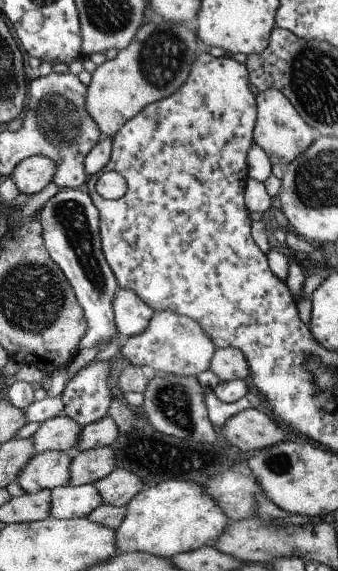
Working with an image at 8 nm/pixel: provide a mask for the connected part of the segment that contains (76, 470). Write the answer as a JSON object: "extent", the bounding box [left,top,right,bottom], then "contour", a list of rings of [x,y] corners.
{"extent":[68,447,116,485],"contour":[[[109,447],[93,448],[76,453],[70,465],[71,479],[68,485],[94,484],[107,477],[116,467],[114,451]]]}

